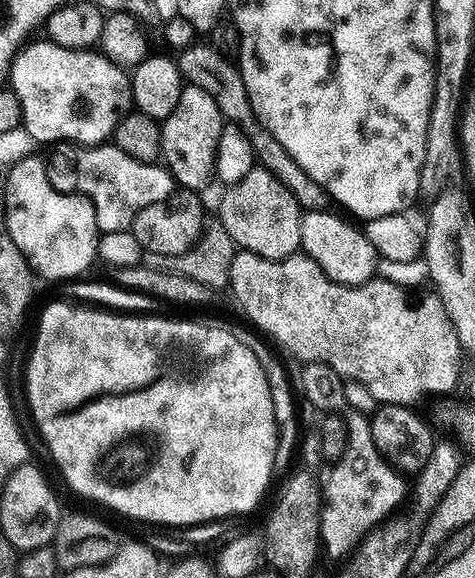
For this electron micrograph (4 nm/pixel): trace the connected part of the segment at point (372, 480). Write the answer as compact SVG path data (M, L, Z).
M309 362L302 368L305 369L301 372L300 395L302 392L315 407L325 408L321 410L326 413L343 417L347 426L347 446L341 457L330 467L333 469L326 474L325 482L323 478L323 503L321 506L320 547L325 556L327 554L333 560L341 560L349 551L353 552L374 528L382 522L388 521L393 516L392 512L404 502L406 477L398 472L392 464L388 464L383 458L383 454L379 454L379 450L375 446L375 438L371 438L370 417L364 412L355 410L347 402L343 377L330 364Z

